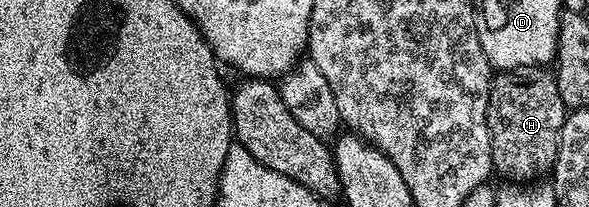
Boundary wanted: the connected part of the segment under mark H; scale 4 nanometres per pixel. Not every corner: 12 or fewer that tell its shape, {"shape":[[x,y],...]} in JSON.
{"shape":[[554,72],[491,78],[491,163],[511,183],[555,168],[569,110]]}

